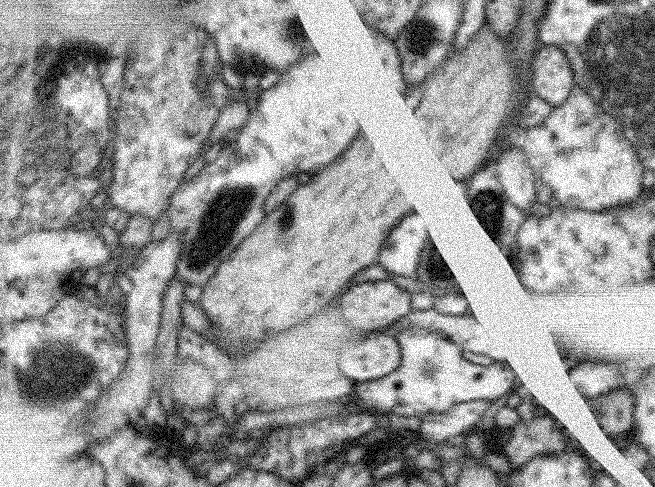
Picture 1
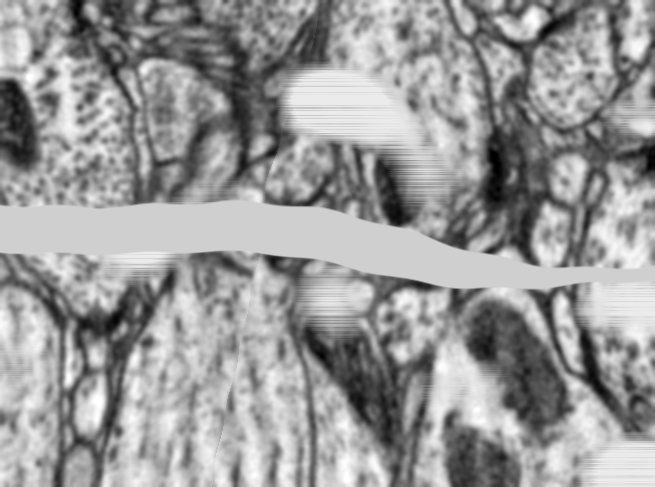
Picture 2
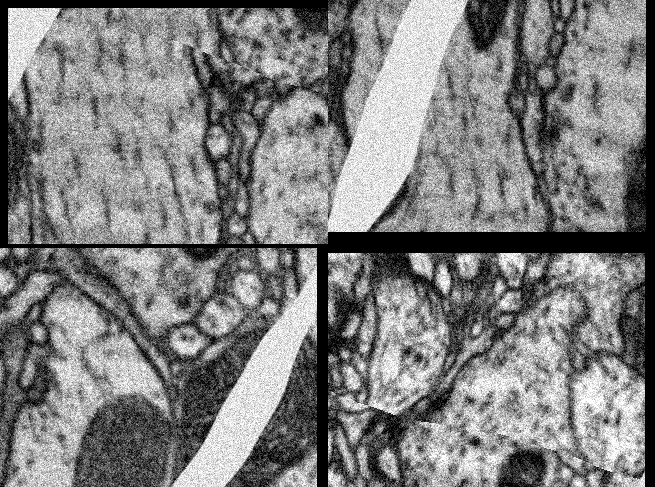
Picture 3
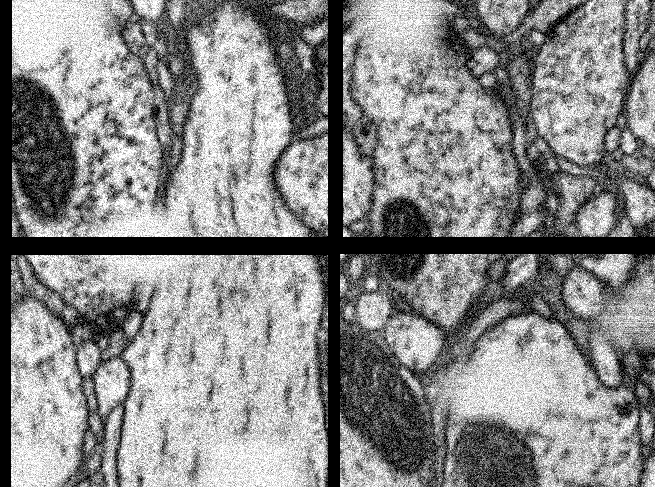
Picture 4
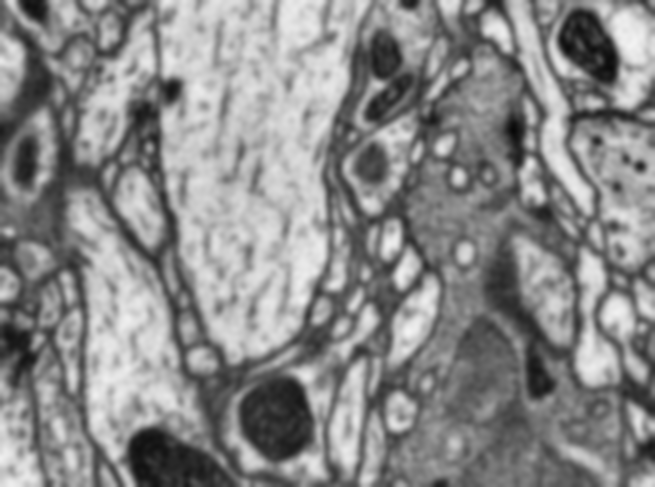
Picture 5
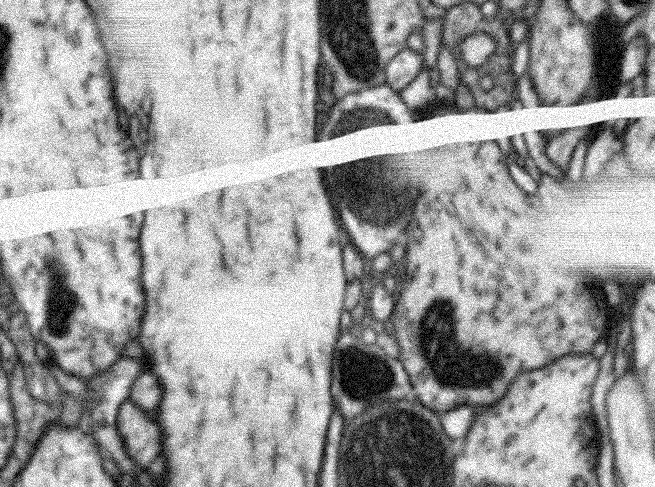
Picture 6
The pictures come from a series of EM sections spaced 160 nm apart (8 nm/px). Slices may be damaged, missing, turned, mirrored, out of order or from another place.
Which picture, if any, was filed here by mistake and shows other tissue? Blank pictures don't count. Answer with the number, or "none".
1

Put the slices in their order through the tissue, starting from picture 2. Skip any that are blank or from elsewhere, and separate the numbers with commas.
2, 4, 3, 6, 5

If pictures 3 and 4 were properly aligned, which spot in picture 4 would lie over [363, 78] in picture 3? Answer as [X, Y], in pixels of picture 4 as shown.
[288, 90]

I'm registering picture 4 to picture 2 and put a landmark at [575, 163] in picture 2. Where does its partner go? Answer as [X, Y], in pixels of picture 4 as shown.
[580, 187]

